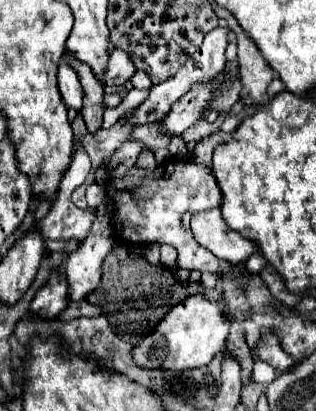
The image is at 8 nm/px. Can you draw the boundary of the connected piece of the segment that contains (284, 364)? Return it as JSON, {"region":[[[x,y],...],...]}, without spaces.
{"region":[[[262,334],[262,340],[258,344],[258,356],[268,362],[272,368],[286,372],[290,370],[296,362],[282,350],[280,340],[276,338],[276,334]]]}

